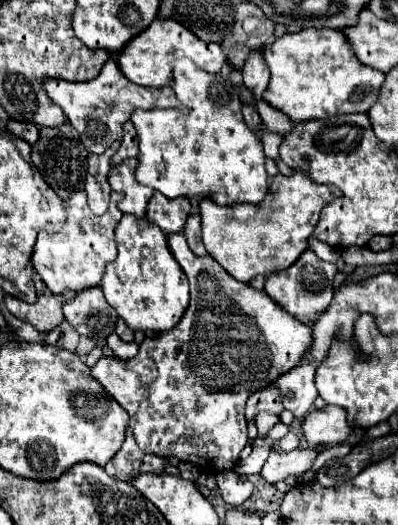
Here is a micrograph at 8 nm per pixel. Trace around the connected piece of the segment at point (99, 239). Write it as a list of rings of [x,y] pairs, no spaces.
[[[73,192],[69,202],[65,202],[65,210],[67,210],[67,222],[57,234],[41,232],[37,236],[33,266],[53,294],[61,294],[67,290],[79,294],[87,288],[99,286],[105,274],[105,266],[117,258],[117,244],[113,234],[123,214],[121,210],[115,212],[115,218],[109,212],[105,212],[103,216],[91,214],[85,192]]]

